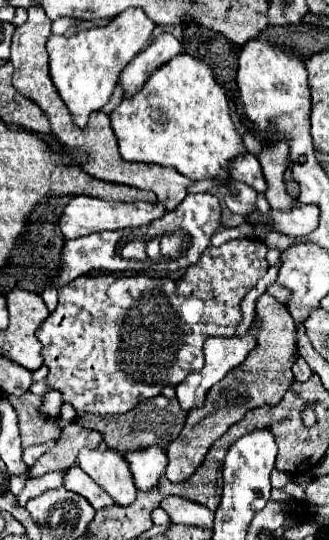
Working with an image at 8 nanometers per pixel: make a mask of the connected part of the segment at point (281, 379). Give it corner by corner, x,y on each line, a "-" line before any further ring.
264,293
256,301
256,315
262,323
262,331
258,333
258,345
256,349
246,357
242,365
232,369
224,381
216,383
204,401
202,407
196,407
190,411
186,425
180,433
180,437
168,447
168,467
166,477
174,483
180,483
188,479
196,467
202,463
204,455
212,447
212,443
226,433
230,425
240,421
246,411
262,405
276,405
288,385
292,383
292,365
296,361
296,343
294,343
294,321
288,311
288,307
280,301
276,301
272,295

